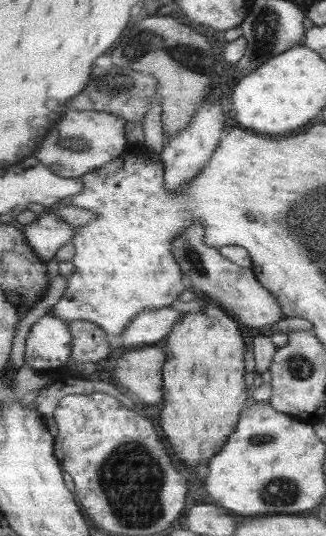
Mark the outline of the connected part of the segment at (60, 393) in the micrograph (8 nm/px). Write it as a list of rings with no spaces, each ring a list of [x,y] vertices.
[[[66,377],[60,381],[53,381],[50,385],[42,389],[33,401],[33,409],[37,409],[49,426],[50,433],[56,438],[59,434],[59,427],[54,415],[60,400],[67,395],[109,393],[117,397],[128,409],[134,410],[134,401],[124,395],[120,390],[120,385],[110,385],[106,381],[94,381],[93,379],[76,379],[76,377]]]

